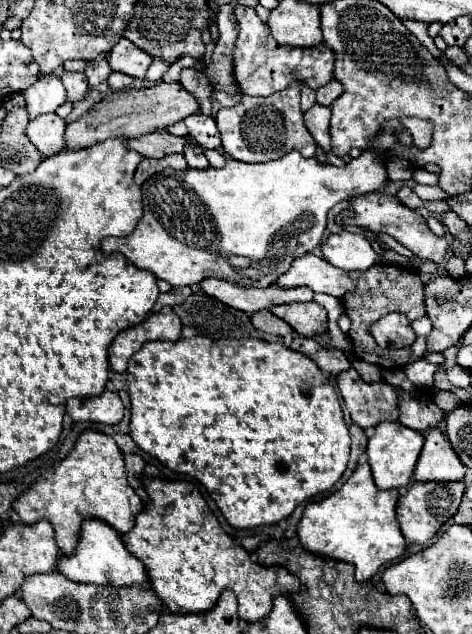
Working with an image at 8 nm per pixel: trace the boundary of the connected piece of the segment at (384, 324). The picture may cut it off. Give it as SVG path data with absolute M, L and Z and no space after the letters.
M388 313L372 325L372 335L380 347L400 349L414 343L414 331L402 313Z

